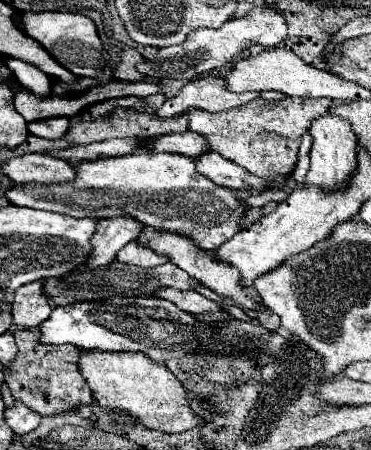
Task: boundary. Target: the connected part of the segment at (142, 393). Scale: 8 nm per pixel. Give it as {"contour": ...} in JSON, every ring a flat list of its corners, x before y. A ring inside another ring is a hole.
{"contour":[[81,351,79,371,103,407,117,405,129,411,139,423,163,433,181,433,201,425,203,421,187,405,187,391,181,381,161,363,151,361,145,353,109,353]]}

